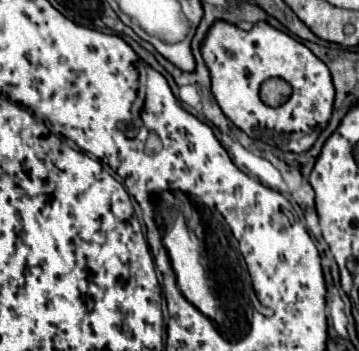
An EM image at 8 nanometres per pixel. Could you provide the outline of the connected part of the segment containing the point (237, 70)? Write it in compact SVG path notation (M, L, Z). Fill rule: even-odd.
M224 20L216 22L202 44L202 56L212 76L212 94L222 112L250 138L274 144L280 150L306 152L314 146L318 134L328 126L334 108L334 86L326 64L316 58L302 42L272 28L266 22L244 32ZM272 76L292 86L292 96L278 108L266 106L260 96L260 84Z

